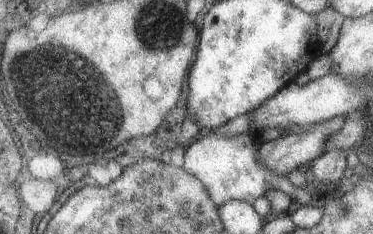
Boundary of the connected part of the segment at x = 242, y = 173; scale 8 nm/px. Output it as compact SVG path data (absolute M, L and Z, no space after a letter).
M207 131L185 144L182 168L185 173L196 177L203 184L217 208L227 200L241 200L252 204L257 197L265 195L269 188L283 191L301 206L311 206L317 202L311 186L304 189L295 188L287 177L278 176L262 166L256 160L256 147L257 145L248 138L246 133L223 139L219 134L215 135L213 131Z

